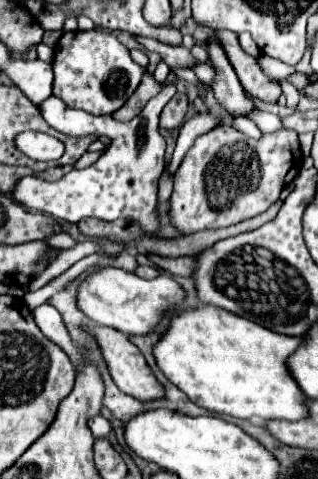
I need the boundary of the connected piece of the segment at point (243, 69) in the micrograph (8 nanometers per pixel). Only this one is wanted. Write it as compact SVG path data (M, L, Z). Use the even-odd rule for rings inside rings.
M215 30L213 36L221 44L221 48L225 50L225 54L227 54L231 66L235 68L245 92L249 96L265 100L265 102L277 102L281 96L281 84L271 82L263 74L263 70L257 66L257 60L241 48L237 34L231 30Z

